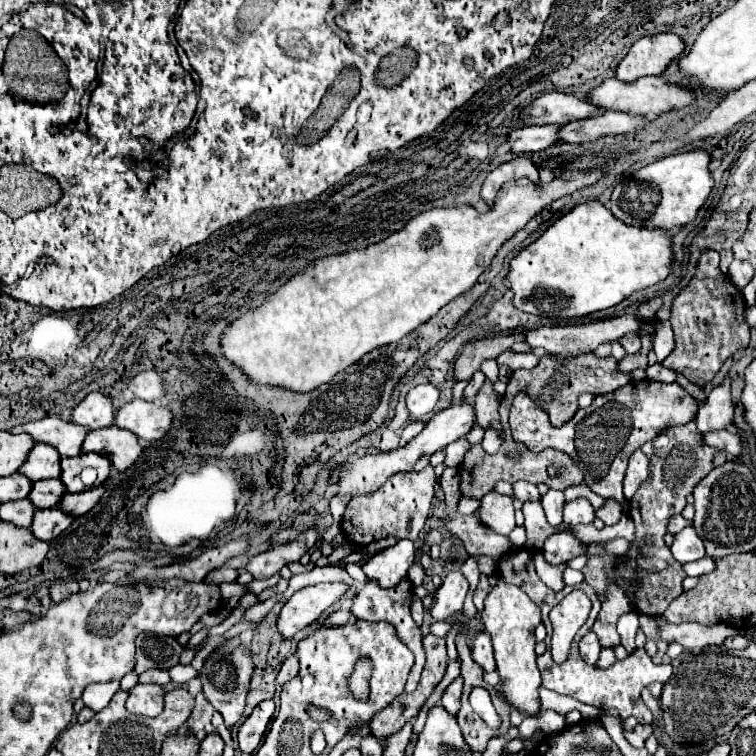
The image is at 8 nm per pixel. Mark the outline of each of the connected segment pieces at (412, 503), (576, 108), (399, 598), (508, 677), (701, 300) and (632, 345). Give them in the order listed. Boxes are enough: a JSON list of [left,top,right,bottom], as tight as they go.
[[342,465,438,547],[522,93,602,125],[352,579,426,693],[480,577,542,715],[662,251,750,387],[620,333,640,353]]

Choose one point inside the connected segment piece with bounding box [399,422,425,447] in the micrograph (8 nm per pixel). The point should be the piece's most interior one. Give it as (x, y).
(410, 431)

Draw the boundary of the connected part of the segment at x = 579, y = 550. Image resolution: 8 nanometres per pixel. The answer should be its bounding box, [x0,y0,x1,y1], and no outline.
[542,529,586,565]

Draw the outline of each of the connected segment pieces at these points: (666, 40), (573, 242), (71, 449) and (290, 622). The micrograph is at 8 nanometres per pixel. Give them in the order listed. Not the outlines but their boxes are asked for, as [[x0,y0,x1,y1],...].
[[616,33,684,81],[508,201,672,317],[12,415,88,457],[278,583,348,639]]

